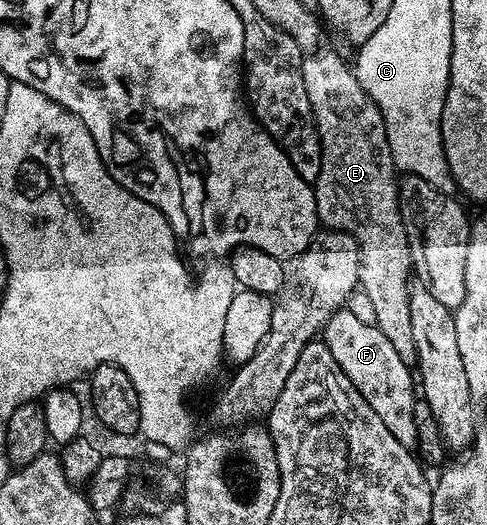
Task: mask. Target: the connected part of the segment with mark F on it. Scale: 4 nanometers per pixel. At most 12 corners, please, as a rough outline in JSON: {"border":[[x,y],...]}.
{"border":[[340,308],[321,341],[353,388],[414,447],[412,367]]}

